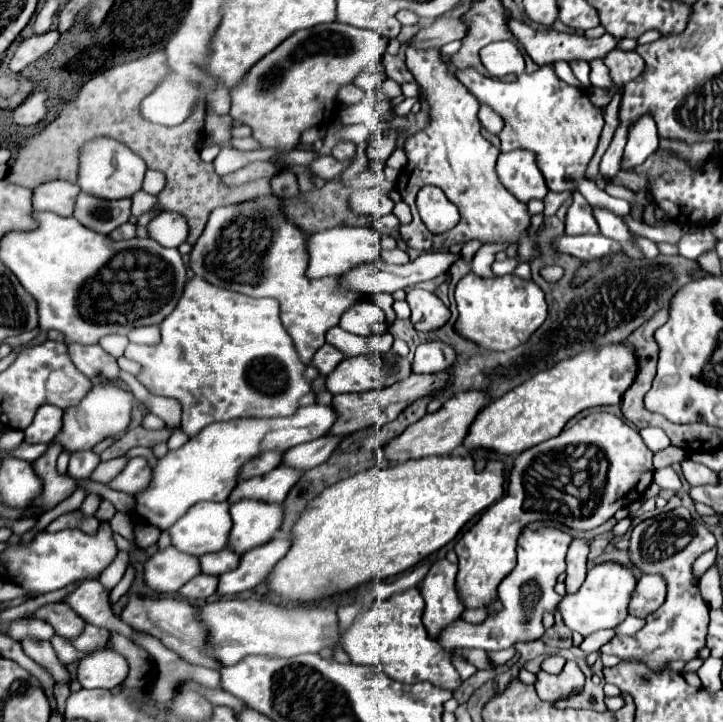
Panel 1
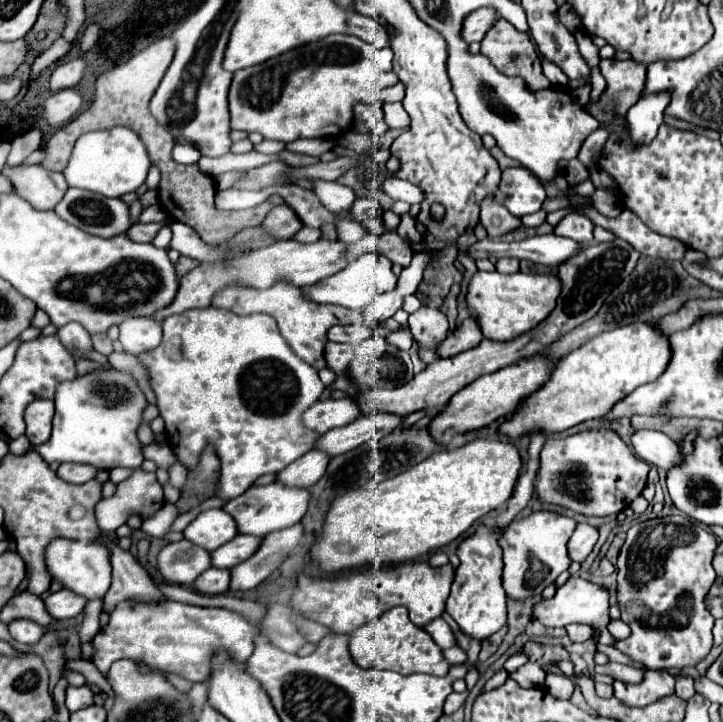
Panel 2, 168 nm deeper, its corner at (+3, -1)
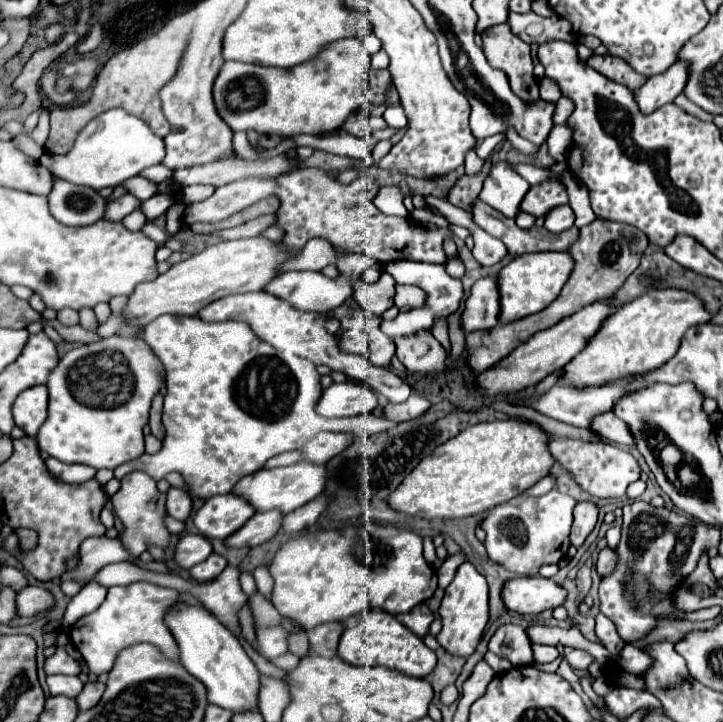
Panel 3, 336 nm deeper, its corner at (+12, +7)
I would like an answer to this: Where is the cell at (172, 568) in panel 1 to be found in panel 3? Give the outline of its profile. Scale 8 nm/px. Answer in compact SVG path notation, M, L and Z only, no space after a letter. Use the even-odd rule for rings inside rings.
M182 535L176 543L174 561L182 569L190 569L196 563L202 563L212 553L212 545L202 535Z

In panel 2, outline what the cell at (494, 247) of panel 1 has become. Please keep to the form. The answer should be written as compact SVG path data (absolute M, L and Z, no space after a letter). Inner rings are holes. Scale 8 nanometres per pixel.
M485 197L481 201L481 223L487 229L489 235L503 235L507 231L513 231L521 225L521 221L517 217L513 217L509 211L505 211L505 207L497 205L493 201L493 197Z

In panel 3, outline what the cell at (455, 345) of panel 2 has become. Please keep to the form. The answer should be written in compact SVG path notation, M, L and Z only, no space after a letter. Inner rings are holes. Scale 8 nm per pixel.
M484 277L478 279L472 289L470 297L466 299L460 325L464 333L472 331L486 331L498 325L498 291L496 291L496 279Z

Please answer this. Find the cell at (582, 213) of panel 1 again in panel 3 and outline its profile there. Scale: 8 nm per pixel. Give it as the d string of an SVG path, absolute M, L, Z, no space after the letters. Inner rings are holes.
M564 205L564 207L556 207L552 211L546 213L546 223L544 227L548 231L554 231L554 233L560 233L564 229L570 229L574 225L574 211L570 209L570 205Z

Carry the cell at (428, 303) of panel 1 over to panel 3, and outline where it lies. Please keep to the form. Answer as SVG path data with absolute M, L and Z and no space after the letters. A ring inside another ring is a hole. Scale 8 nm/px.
M418 331L412 337L398 337L394 343L396 357L408 371L434 373L446 369L446 351L430 331Z

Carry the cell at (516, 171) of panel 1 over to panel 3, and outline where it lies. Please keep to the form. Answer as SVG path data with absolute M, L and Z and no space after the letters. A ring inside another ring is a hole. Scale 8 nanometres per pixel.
M498 161L492 165L490 175L484 181L480 191L480 201L488 203L496 211L508 217L516 217L520 203L528 193L528 183L514 171L512 163Z

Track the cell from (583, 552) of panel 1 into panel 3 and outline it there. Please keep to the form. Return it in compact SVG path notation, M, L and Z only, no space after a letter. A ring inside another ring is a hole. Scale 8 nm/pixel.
M578 503L574 507L574 523L570 531L570 543L574 547L580 547L584 539L590 535L598 519L598 507L592 503Z

